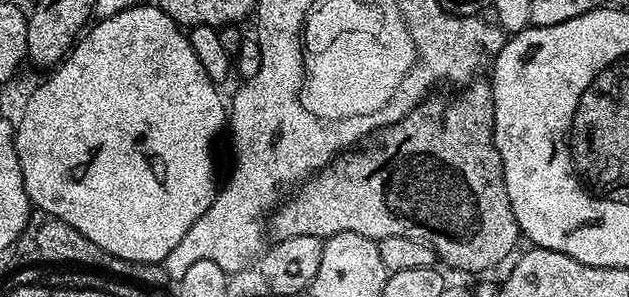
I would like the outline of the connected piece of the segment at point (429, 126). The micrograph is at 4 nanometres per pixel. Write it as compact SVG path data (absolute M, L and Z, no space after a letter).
M477 77L460 90L450 99L426 98L414 111L407 113L407 117L376 132L377 147L346 150L304 180L303 186L297 189L302 191L295 192L290 199L288 196L274 210L272 238L310 235L324 241L335 233L348 231L376 240L411 237L411 241L423 241L442 264L445 262L457 271L489 271L505 258L508 260L518 250L517 239L522 238L522 233L507 197L503 161L493 136L493 88Z

